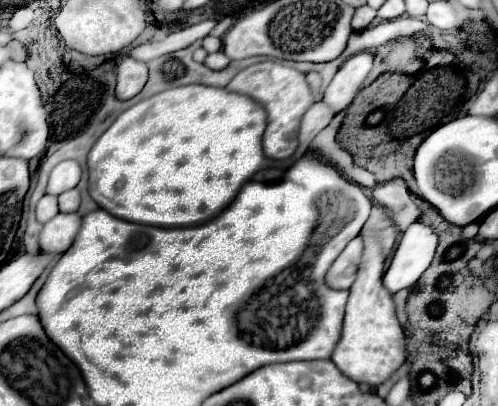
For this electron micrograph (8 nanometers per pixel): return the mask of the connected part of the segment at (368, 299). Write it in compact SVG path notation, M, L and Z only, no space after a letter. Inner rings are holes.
M362 230L360 238L364 240L364 256L358 270L358 278L350 288L344 332L330 360L344 376L352 378L358 384L368 384L370 388L376 388L382 382L386 382L404 364L406 348L404 348L404 332L396 318L392 294L382 286L384 260L386 260L382 256L382 246L376 238L376 232L372 230Z

